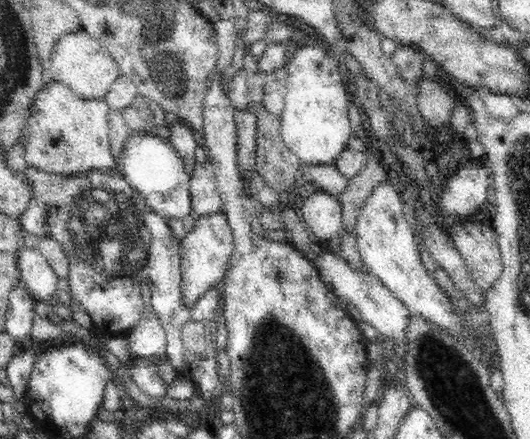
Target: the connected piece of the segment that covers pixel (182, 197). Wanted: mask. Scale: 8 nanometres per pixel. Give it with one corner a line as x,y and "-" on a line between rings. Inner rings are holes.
134,133
119,153
121,161
120,174
134,191
146,201
148,207
165,217
184,219
194,215
189,182
192,175
185,171
182,159
177,155
168,141
152,133

